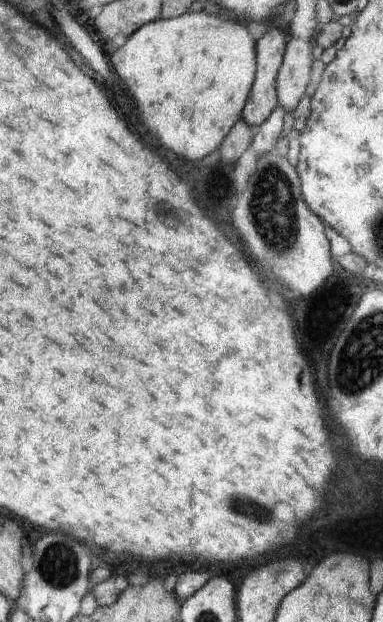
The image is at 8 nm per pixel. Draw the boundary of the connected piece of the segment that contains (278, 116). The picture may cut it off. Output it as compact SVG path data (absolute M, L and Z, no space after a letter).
M277 106L270 114L270 117L262 125L254 130L251 145L256 152L258 159L276 149L278 138L284 135L285 109Z

